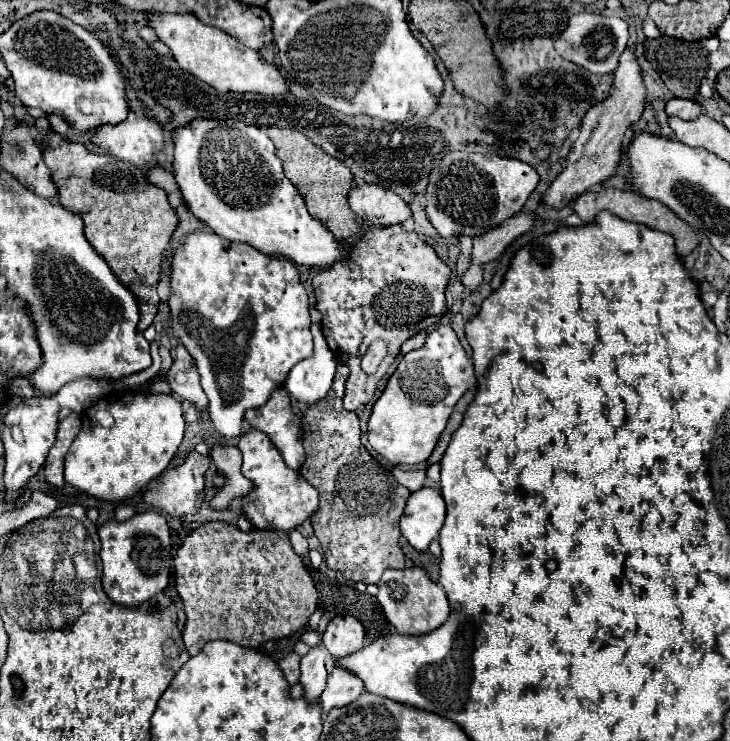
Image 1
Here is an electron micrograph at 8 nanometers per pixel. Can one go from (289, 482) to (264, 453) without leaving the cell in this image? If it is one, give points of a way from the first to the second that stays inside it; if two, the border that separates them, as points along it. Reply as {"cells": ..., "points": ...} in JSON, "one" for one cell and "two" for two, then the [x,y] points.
{"cells":"one","points":[[270,472]]}

